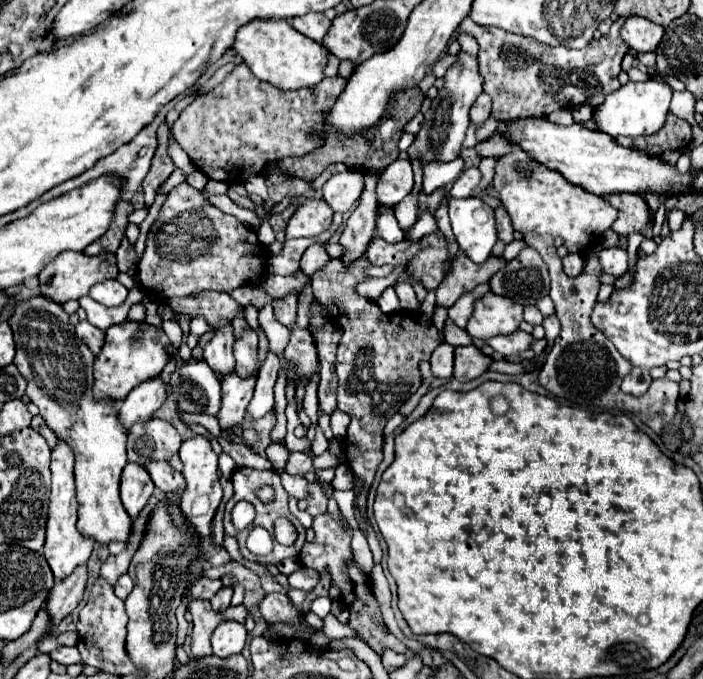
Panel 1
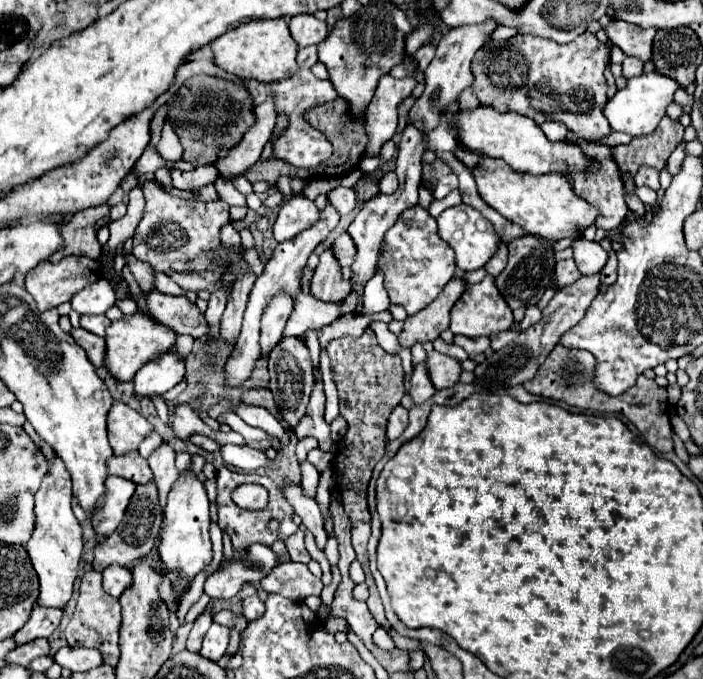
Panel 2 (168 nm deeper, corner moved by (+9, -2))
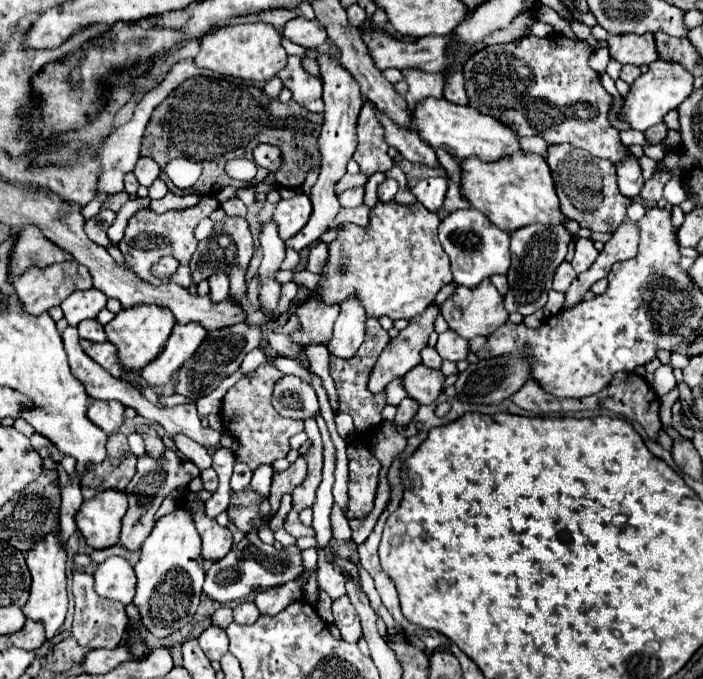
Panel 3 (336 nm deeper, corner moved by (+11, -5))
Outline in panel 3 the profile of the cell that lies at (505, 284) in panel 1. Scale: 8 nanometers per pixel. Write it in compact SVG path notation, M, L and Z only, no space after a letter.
M529 224L511 234L511 270L509 270L509 292L505 296L505 310L519 312L523 316L541 310L547 302L547 292L551 290L551 280L559 264L565 260L567 244L573 234L563 226Z

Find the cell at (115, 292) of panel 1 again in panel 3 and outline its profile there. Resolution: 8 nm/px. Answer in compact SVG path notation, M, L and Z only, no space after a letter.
M91 288L83 292L73 292L71 296L67 296L65 302L61 304L61 310L69 326L77 326L85 318L95 318L99 310L105 308L105 302L107 302L107 296Z

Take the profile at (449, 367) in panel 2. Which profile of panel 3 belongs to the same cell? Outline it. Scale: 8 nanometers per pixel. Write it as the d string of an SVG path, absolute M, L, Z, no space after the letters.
M419 364L411 372L403 376L403 388L409 398L413 398L417 404L431 404L437 400L437 396L443 390L445 376L437 370L429 370L427 366Z

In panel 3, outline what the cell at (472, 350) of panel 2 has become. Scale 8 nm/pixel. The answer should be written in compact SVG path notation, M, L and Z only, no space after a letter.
M447 330L447 332L439 334L437 352L443 360L451 360L451 362L465 360L467 358L467 340L457 336L453 330Z

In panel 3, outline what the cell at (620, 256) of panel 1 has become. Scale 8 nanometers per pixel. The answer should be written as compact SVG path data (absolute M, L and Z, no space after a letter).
M579 238L575 242L575 256L571 260L571 266L573 270L579 274L579 272L585 272L595 260L597 260L597 250L593 248L593 242L589 238Z

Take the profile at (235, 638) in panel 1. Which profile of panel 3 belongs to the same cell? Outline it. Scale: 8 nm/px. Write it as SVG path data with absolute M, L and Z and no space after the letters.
M211 626L199 636L199 646L207 654L209 660L219 660L223 654L227 654L227 634L223 628Z

